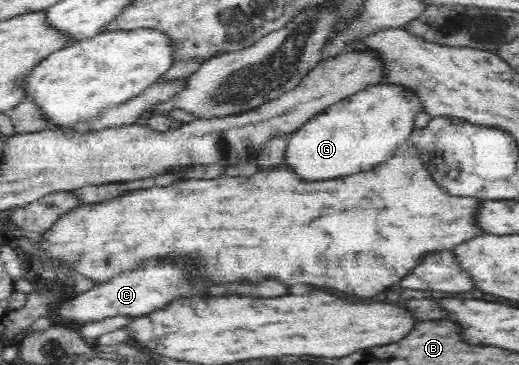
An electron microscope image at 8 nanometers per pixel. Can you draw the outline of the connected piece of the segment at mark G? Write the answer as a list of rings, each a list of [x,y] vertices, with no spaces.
[[[377,85],[330,105],[286,139],[283,167],[302,182],[328,180],[368,170],[392,157],[394,150],[416,128],[414,115],[423,108],[403,90]]]

